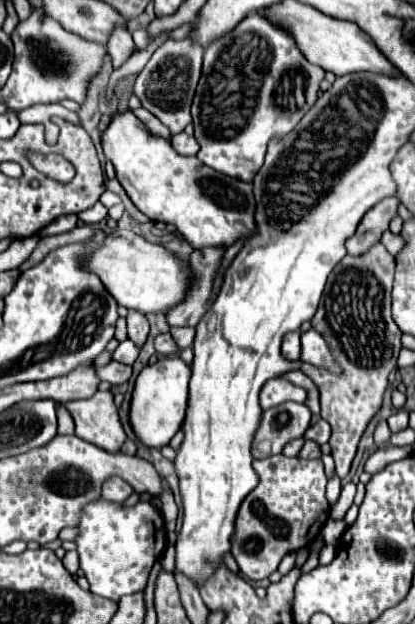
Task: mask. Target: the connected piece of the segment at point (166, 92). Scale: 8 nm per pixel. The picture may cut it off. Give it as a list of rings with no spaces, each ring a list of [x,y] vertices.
[[[188,39],[184,41],[166,41],[160,45],[142,73],[136,79],[134,85],[134,95],[142,101],[142,107],[148,109],[154,117],[158,117],[172,135],[184,131],[184,127],[192,121],[190,117],[190,105],[192,97],[200,79],[200,69],[202,69],[202,49],[192,49],[188,45]]]

